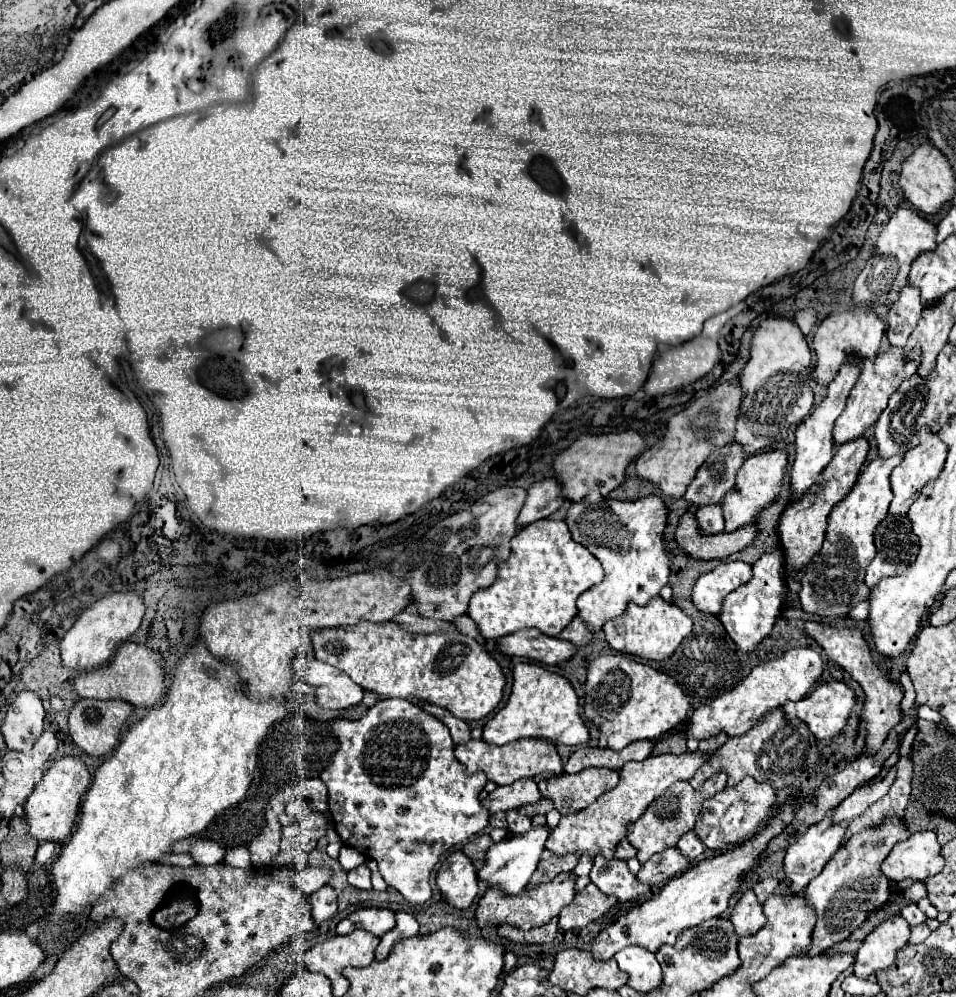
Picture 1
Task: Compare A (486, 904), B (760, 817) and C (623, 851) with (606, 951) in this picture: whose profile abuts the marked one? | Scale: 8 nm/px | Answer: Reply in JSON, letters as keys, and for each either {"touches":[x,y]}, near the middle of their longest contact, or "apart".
{"A":"apart","B":{"touches":[743,841]},"C":"apart"}

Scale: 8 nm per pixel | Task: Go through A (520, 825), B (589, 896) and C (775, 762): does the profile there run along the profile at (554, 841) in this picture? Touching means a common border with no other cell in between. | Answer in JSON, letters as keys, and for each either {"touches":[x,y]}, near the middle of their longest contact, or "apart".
{"A":"apart","B":"apart","C":{"touches":[697,769]}}

